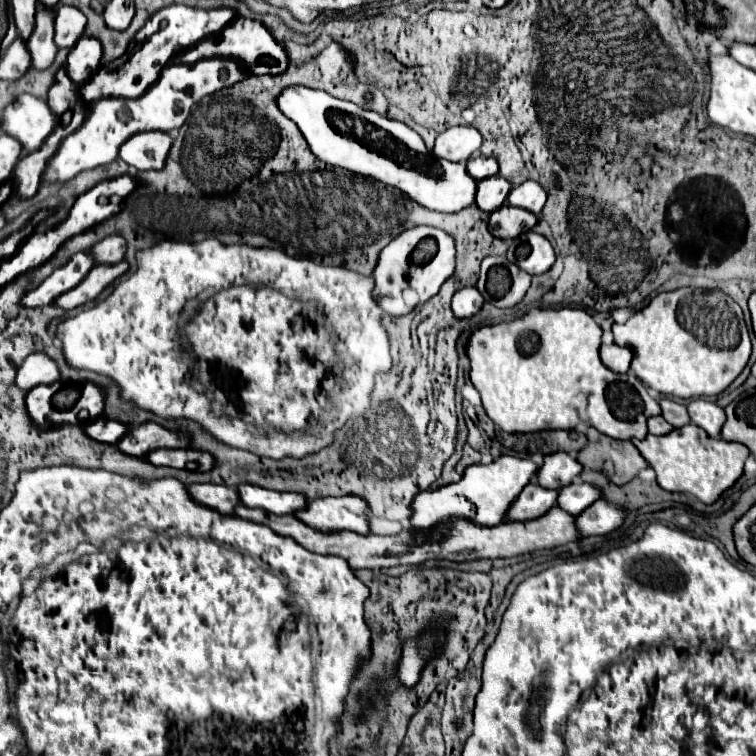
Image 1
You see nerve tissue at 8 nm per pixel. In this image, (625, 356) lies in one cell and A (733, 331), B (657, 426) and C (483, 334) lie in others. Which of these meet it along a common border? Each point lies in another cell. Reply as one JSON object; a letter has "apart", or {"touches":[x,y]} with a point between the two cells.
{"A":{"touches":[628,347]},"B":"apart","C":{"touches":[611,369]}}

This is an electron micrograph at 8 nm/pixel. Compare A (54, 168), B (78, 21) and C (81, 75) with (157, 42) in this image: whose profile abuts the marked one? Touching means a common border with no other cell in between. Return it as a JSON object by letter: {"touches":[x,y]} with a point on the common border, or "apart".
{"A":{"touches":[134,97]},"B":"apart","C":{"touches":[91,76]}}

